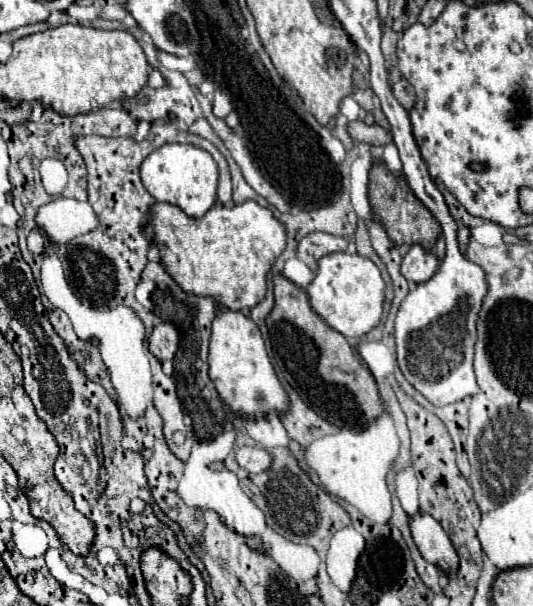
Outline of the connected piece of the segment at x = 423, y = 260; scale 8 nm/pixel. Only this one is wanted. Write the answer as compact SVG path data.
M414 244L404 260L402 260L402 276L410 282L410 284L424 284L432 278L432 274L438 270L438 258L434 254L424 252L418 244Z

